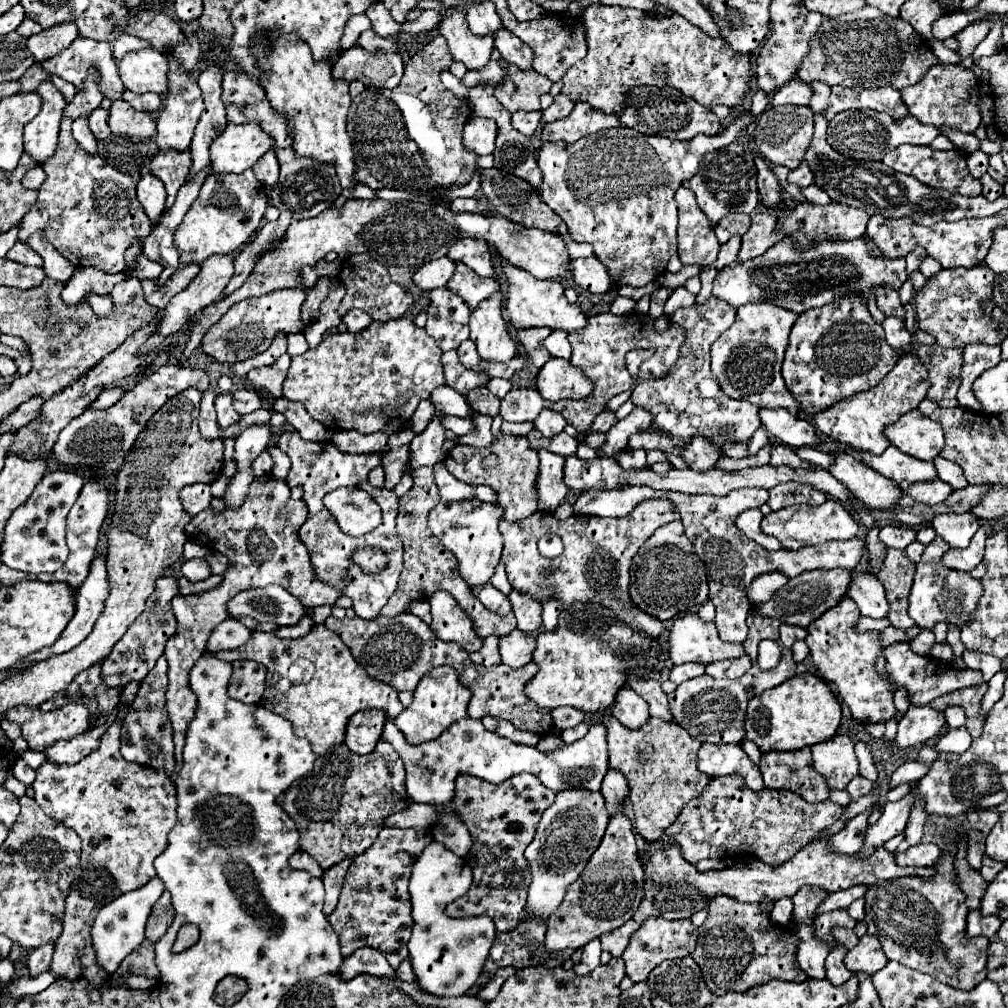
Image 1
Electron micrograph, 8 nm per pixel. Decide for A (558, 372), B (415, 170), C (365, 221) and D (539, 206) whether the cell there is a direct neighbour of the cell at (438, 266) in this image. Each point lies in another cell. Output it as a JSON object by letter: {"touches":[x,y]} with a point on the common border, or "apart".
{"A":"apart","B":"apart","C":{"touches":[420,267]},"D":"apart"}

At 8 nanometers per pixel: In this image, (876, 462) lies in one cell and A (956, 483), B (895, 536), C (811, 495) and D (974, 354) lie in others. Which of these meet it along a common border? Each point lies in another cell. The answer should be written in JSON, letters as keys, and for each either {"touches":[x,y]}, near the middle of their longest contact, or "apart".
{"A":{"touches":[936,470]},"B":"apart","C":"apart","D":"apart"}

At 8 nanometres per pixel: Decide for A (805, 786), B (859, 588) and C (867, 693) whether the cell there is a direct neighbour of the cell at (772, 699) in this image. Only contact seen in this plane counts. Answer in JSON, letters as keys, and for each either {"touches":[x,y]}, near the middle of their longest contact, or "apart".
{"A":{"touches":[785,750]},"B":"apart","C":{"touches":[828,684]}}

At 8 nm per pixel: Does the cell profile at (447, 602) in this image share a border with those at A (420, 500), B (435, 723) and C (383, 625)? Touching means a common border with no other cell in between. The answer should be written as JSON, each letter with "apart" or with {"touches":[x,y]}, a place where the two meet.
{"A":{"touches":[460,607]},"B":"apart","C":{"touches":[448,641]}}

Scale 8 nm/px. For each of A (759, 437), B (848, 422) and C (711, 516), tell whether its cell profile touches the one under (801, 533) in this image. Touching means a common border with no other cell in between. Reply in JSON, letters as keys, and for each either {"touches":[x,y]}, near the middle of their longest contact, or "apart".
{"A":"apart","B":"apart","C":{"touches":[818,543]}}

